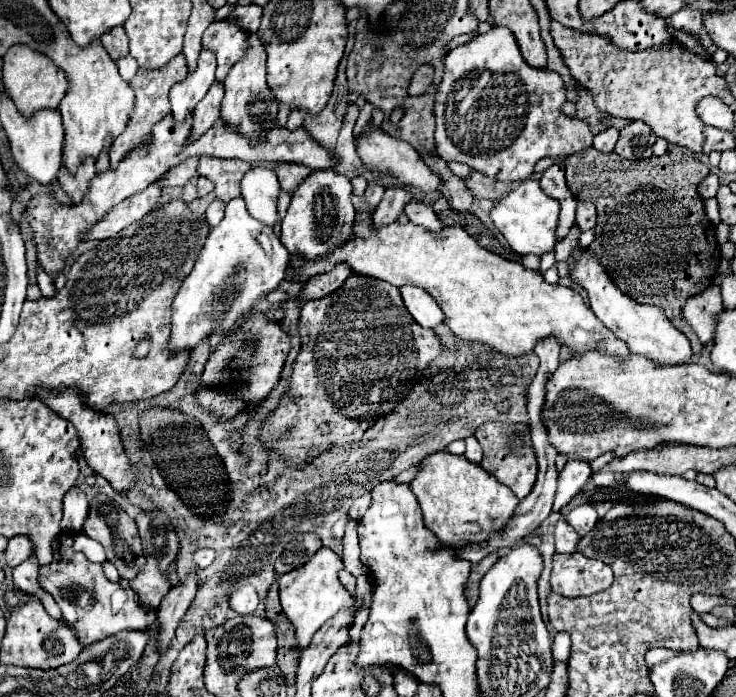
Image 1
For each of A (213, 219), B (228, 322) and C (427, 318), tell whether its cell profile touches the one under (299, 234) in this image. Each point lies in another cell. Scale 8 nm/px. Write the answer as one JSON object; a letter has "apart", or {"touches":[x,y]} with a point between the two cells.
{"A":"apart","B":{"touches":[284,246]},"C":"apart"}

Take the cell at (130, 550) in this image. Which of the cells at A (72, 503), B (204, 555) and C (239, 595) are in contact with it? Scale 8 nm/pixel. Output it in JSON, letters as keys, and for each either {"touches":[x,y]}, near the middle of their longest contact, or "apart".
{"A":{"touches":[85,518]},"B":"apart","C":"apart"}

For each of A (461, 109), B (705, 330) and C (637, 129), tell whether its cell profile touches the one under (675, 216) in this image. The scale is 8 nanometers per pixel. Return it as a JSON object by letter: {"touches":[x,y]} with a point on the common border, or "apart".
{"A":{"touches":[577,151]},"B":{"touches":[686,320]},"C":{"touches":[631,159]}}

